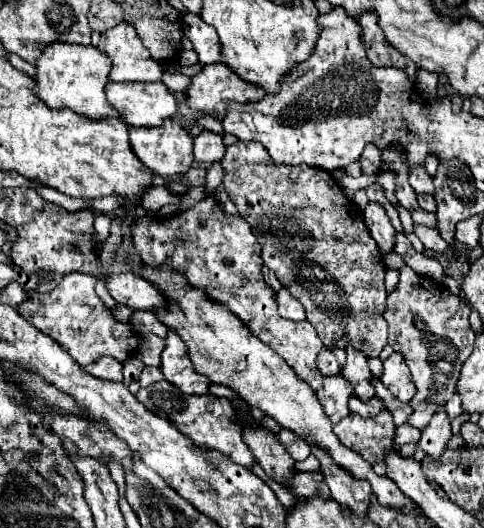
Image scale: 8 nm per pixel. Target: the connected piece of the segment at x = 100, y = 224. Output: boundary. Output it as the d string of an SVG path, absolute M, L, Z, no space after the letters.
M101 214L96 217L94 222L94 229L96 230L94 240L96 240L96 242L101 243L108 237L110 225L111 219L108 216Z

